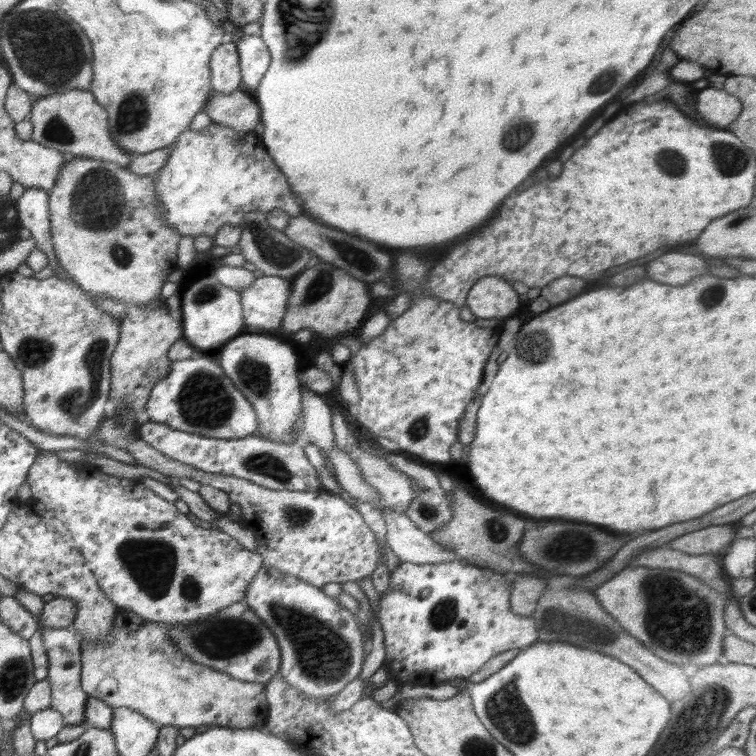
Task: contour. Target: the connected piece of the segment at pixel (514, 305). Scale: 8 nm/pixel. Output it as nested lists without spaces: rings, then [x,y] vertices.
[[[496,276],[480,278],[468,292],[465,304],[477,318],[506,320],[520,306],[519,294]]]

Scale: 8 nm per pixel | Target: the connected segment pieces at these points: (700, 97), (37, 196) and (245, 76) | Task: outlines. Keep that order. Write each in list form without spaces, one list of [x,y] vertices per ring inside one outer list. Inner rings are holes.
[[[712,85],[697,94],[696,104],[700,116],[720,128],[726,128],[742,112],[740,99]]]
[[[25,188],[22,198],[15,205],[17,219],[22,227],[30,230],[31,237],[36,241],[35,248],[42,250],[48,256],[48,265],[54,270],[54,277],[75,283],[74,279],[68,275],[68,271],[60,267],[54,253],[48,197],[49,191],[42,188]]]
[[[243,35],[236,41],[243,89],[253,94],[270,66],[271,56],[261,36]]]

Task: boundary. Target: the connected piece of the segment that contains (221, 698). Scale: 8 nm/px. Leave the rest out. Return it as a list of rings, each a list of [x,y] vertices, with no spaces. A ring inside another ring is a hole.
[[[117,607],[115,618],[112,619],[112,627],[108,629],[108,635],[104,635],[102,641],[92,641],[92,639],[84,639],[81,642],[81,680],[80,686],[92,698],[97,698],[105,702],[108,706],[120,708],[128,707],[136,712],[140,712],[159,724],[160,726],[176,726],[184,728],[185,726],[198,727],[201,724],[208,724],[216,727],[230,728],[258,728],[258,725],[265,724],[268,718],[269,706],[266,700],[265,684],[246,682],[244,680],[236,680],[230,675],[217,671],[212,667],[196,663],[188,657],[184,658],[184,653],[178,651],[170,639],[170,633],[166,629],[166,625],[162,621],[146,620],[132,611]]]

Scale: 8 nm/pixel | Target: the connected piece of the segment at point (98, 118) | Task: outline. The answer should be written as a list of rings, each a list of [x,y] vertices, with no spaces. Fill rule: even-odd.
[[[72,89],[34,98],[29,117],[33,124],[31,142],[61,152],[67,160],[73,157],[90,157],[128,167],[133,158],[130,152],[122,150],[109,136],[108,114],[89,90]]]

